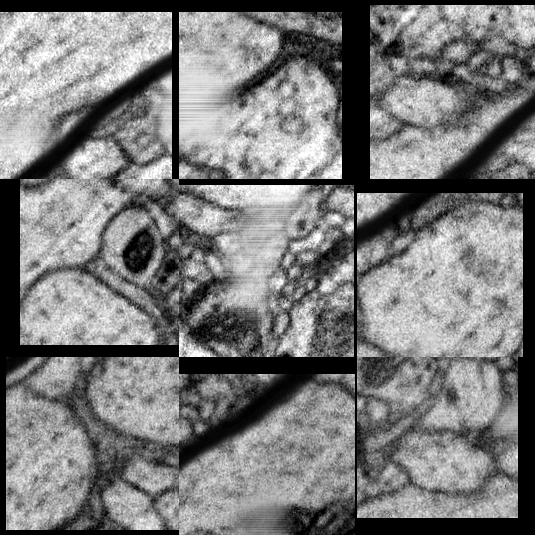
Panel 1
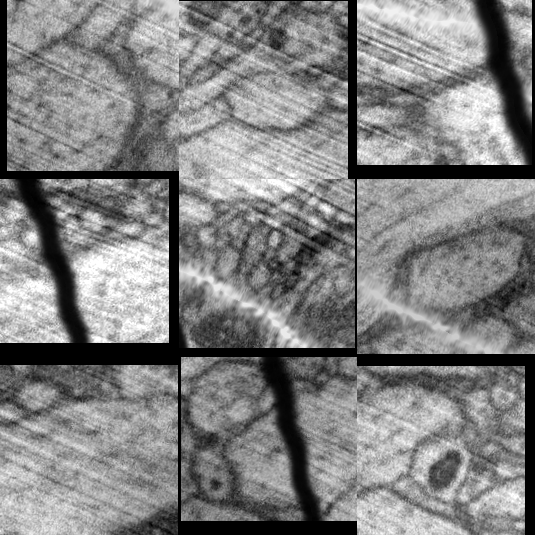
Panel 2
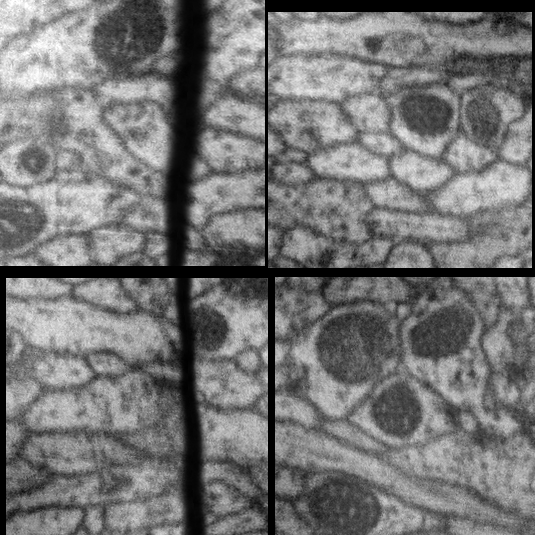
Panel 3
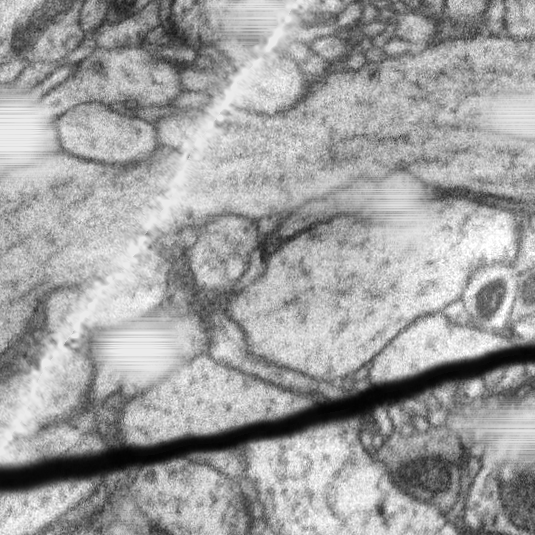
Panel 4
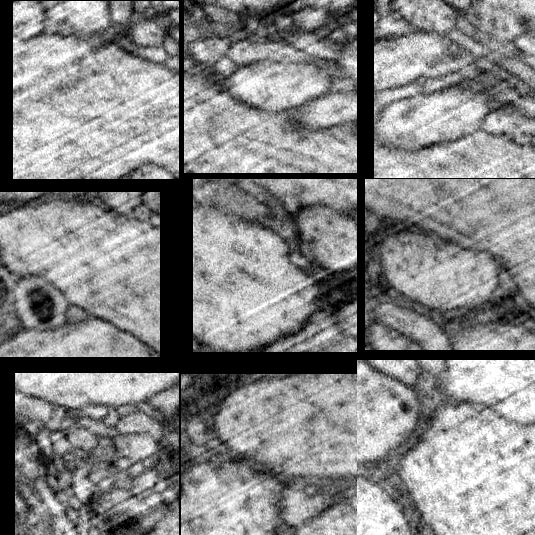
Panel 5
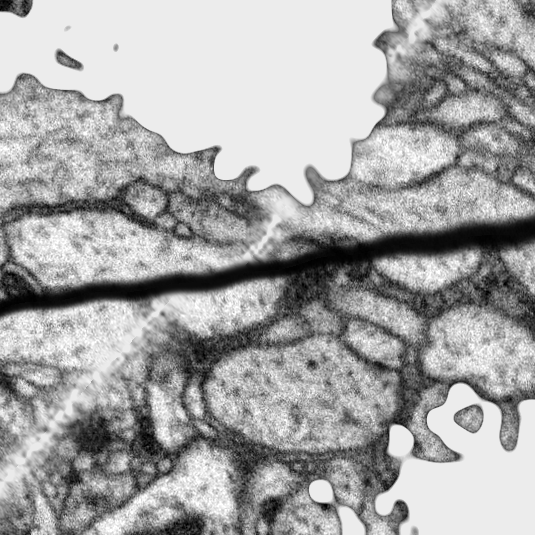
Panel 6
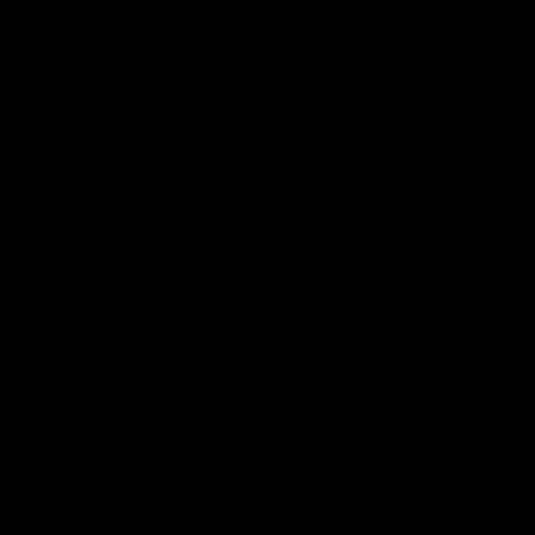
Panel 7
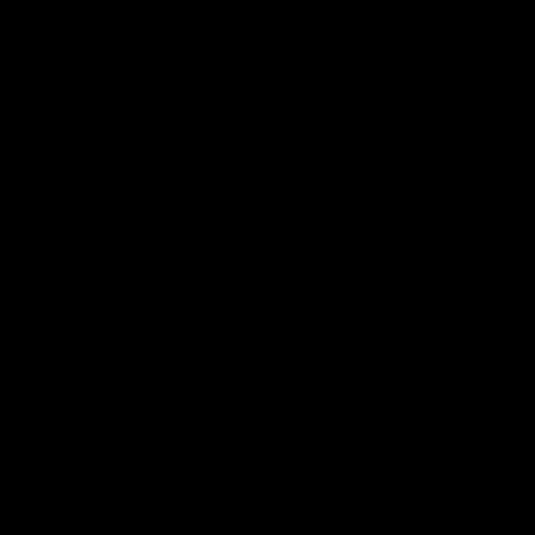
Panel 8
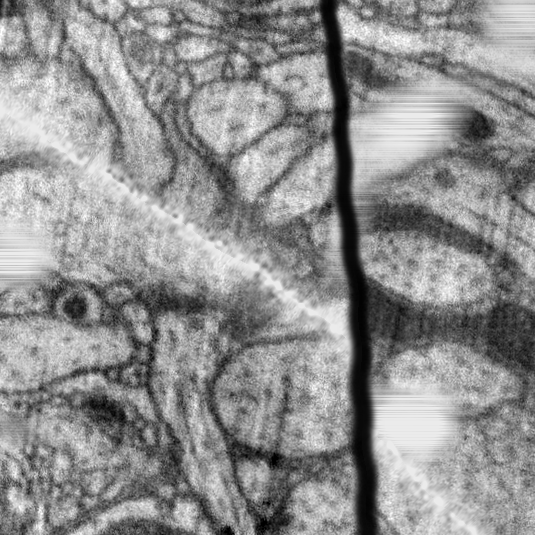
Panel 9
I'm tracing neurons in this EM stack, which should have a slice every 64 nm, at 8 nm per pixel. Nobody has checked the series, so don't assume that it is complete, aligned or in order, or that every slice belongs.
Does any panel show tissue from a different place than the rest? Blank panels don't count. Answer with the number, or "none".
3

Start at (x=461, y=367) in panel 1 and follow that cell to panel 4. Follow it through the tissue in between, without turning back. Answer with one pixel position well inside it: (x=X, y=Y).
(x=112, y=77)

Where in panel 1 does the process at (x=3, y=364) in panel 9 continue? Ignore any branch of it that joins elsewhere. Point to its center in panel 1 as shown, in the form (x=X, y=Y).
(x=74, y=321)

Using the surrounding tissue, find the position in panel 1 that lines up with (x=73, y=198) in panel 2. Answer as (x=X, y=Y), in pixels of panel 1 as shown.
(x=495, y=47)

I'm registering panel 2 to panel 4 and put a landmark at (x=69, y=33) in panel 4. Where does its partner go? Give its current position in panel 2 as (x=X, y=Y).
(x=250, y=5)

